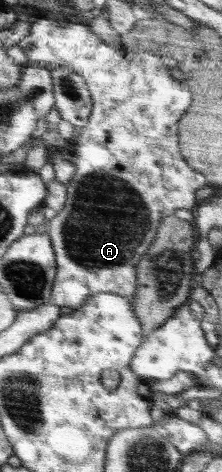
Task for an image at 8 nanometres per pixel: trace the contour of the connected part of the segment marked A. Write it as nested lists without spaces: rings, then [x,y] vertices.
[[[34,19],[30,32],[17,45],[24,51],[29,65],[58,65],[80,74],[94,101],[94,111],[86,127],[73,140],[75,172],[67,185],[64,208],[50,220],[47,235],[59,262],[52,303],[57,306],[82,307],[91,296],[113,293],[130,298],[136,293],[136,265],[156,238],[160,221],[172,216],[176,209],[195,209],[199,203],[196,191],[206,184],[204,174],[192,169],[182,155],[179,143],[179,124],[192,102],[192,93],[170,75],[154,51],[132,52],[108,44],[92,32],[87,24],[54,22]]]

